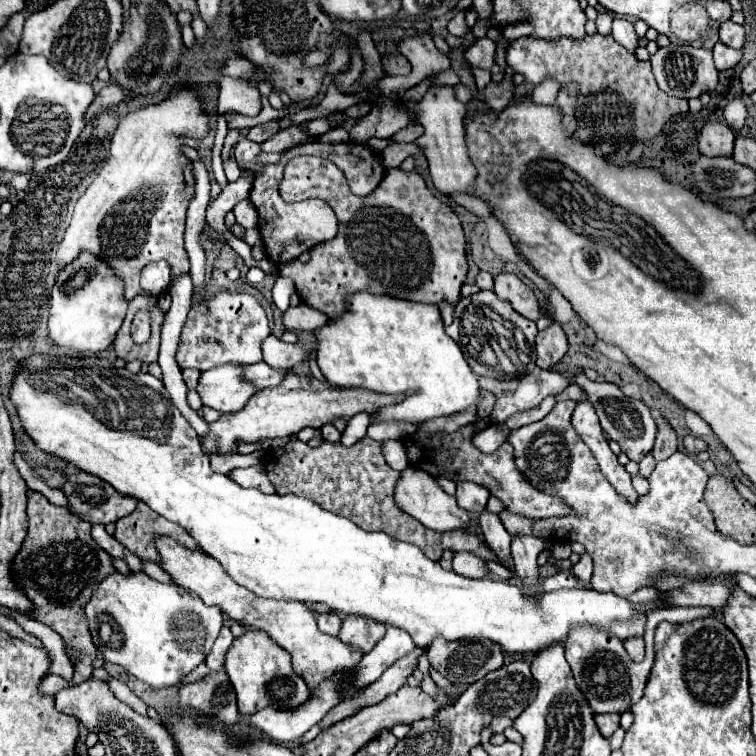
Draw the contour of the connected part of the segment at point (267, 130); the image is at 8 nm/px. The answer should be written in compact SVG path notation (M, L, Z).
M268 121L264 125L256 125L248 131L248 139L256 141L256 143L264 143L266 139L270 139L274 133L276 133L276 121Z

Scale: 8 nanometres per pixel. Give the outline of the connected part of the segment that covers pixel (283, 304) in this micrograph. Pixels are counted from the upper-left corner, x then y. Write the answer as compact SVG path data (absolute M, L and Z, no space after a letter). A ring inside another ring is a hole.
M278 277L276 283L274 283L274 289L272 289L274 305L276 305L280 311L286 311L292 293L294 293L294 285L292 285L290 281L286 281L284 277Z

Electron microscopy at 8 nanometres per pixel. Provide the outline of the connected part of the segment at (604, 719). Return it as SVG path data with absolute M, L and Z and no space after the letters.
M604 713L604 715L596 715L594 717L596 719L596 725L598 725L598 729L600 729L600 733L602 733L602 737L612 737L612 733L620 727L620 715L616 715L616 713Z

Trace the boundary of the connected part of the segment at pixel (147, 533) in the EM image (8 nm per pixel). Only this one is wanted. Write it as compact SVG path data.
M138 501L136 509L116 521L116 533L114 537L132 553L136 553L142 561L152 561L156 565L162 565L158 549L156 549L156 539L158 537L172 537L176 543L190 547L192 551L202 551L194 537L184 531L178 523L172 523L152 509L148 509L146 503Z

